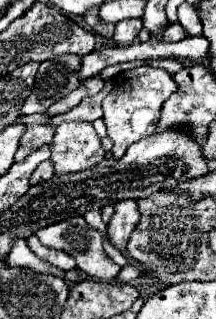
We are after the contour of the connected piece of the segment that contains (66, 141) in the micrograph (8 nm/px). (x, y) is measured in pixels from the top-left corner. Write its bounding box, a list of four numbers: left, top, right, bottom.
[50,122,106,174]

